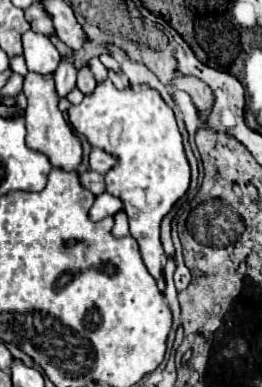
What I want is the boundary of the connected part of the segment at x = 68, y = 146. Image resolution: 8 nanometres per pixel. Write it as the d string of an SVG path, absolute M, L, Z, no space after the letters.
M28 73L26 81L24 81L24 95L28 99L28 107L26 107L26 129L28 129L28 147L42 151L44 155L48 155L50 163L54 167L62 167L62 169L78 169L80 161L82 161L82 147L78 137L74 135L74 131L68 127L62 111L58 109L58 93L56 93L56 85L54 85L54 75L40 75L40 73Z

